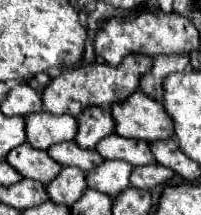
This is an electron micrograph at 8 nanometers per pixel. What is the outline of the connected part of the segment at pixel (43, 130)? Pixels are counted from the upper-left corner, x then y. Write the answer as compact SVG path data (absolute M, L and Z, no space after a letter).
M40 112L28 116L28 142L38 150L48 150L54 144L70 142L78 134L78 122L72 116L52 116Z

